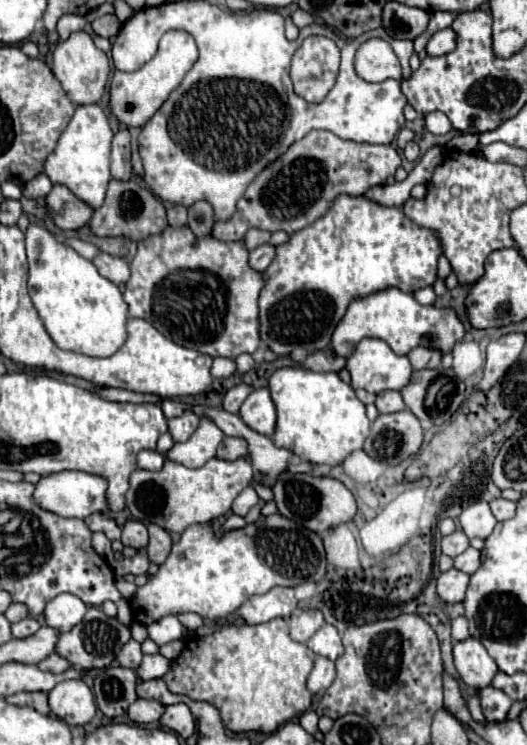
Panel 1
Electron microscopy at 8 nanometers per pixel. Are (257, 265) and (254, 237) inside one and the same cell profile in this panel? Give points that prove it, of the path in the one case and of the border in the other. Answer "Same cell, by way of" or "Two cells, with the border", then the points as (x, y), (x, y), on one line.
Two cells, with the border (249, 252), (254, 251), (254, 249), (256, 249), (256, 247), (259, 247), (260, 245), (264, 245), (264, 243), (269, 243)

